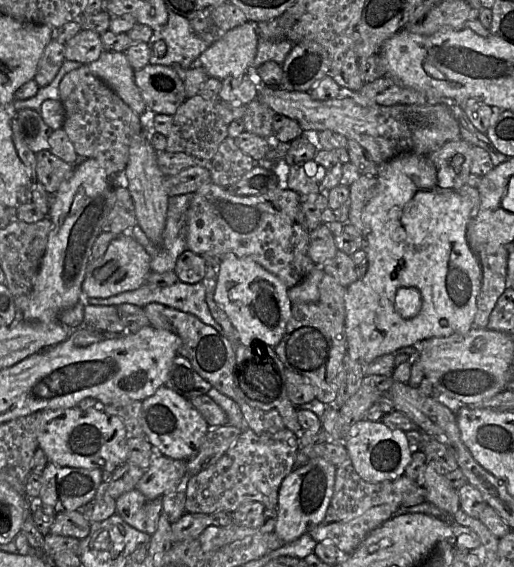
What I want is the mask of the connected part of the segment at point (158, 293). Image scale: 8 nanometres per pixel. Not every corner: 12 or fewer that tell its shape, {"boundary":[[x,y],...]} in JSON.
{"boundary":[[177,281],[108,298],[88,298],[91,305],[144,307],[159,303],[192,314],[224,334],[206,303],[202,282]]}

